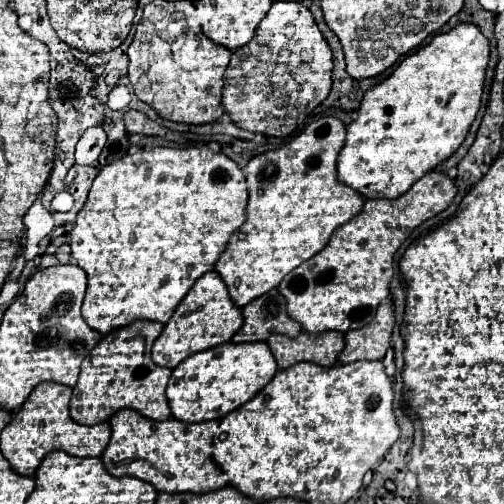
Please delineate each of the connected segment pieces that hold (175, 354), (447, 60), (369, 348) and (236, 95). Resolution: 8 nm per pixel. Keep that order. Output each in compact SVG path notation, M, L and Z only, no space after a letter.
M210 270L196 280L186 298L174 310L172 318L164 324L162 334L152 346L152 360L162 368L174 370L184 358L230 342L240 328L242 328L242 310L234 306L234 302L230 300L228 288L224 280L218 276L218 272Z
M458 24L414 54L406 56L390 78L366 90L358 116L346 128L344 148L338 156L338 180L362 194L364 198L398 198L424 174L450 158L464 142L480 108L484 74L490 58L490 44L474 24Z
M384 300L370 324L358 330L350 330L344 336L344 350L338 356L338 364L350 364L356 360L382 360L390 348L390 334L394 326L392 302Z
M274 2L254 38L232 52L224 72L222 106L238 128L284 138L326 100L332 86L332 52L302 2Z

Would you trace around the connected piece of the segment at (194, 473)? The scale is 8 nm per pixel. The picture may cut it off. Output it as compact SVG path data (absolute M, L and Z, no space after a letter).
M118 410L112 418L110 418L110 426L112 426L112 438L108 448L102 454L102 464L106 468L106 472L110 476L122 478L122 476L134 476L138 480L144 480L148 484L152 484L156 488L156 492L192 492L192 494L206 494L206 492L214 492L222 486L226 486L226 476L224 472L214 464L212 456L210 456L210 444L212 444L212 430L210 424L214 424L216 420L210 422L200 422L200 424L186 424L180 420L164 420L164 422L154 422L150 418L144 418L138 412L132 410Z

